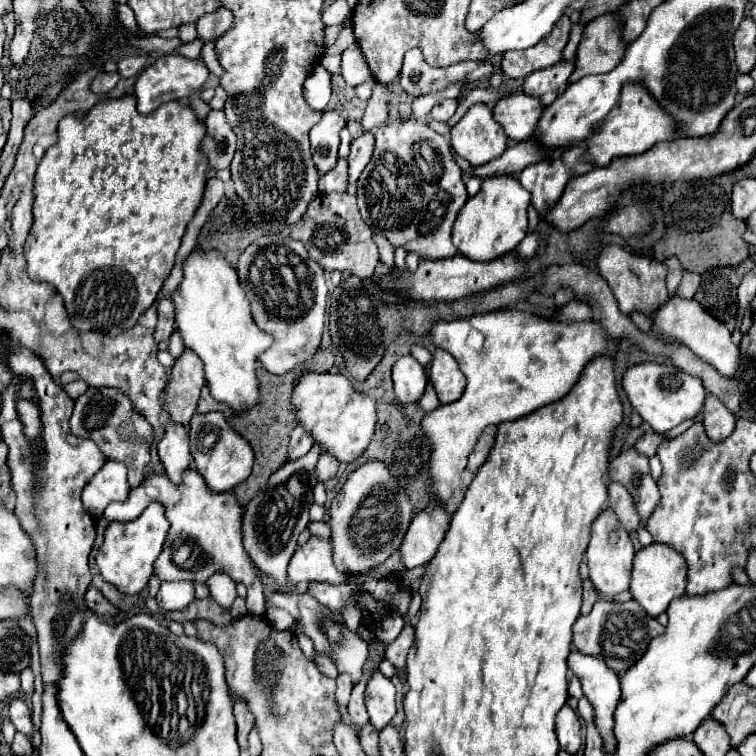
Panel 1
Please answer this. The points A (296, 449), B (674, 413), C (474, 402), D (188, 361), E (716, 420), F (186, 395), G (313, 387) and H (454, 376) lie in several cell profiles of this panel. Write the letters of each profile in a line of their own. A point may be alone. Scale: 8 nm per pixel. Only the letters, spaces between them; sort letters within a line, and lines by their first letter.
A
B
C
D F
E
G
H

